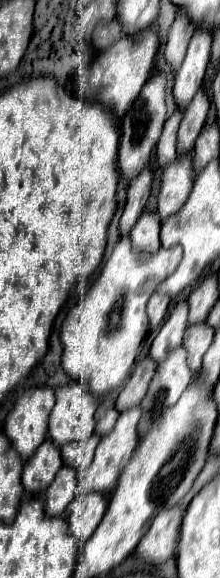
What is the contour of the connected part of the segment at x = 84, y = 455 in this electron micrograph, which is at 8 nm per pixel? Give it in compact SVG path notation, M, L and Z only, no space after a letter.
M94 435L88 443L68 443L64 445L60 451L62 451L62 461L66 467L72 467L80 473L80 477L88 471L90 463L92 463L92 457L94 457L94 449L98 445L98 435Z

